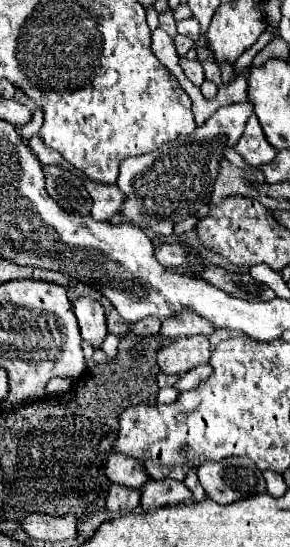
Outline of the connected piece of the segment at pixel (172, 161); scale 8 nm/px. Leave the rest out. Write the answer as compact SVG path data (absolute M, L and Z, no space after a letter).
M234 103L220 107L202 127L196 127L192 135L184 139L168 141L154 149L152 153L128 157L120 165L120 177L116 181L124 195L120 207L120 217L134 225L140 225L150 237L172 235L174 223L186 219L188 215L198 215L204 211L212 197L214 183L220 175L220 163L224 159L224 149L232 147L244 133L246 119L252 113L252 103Z

